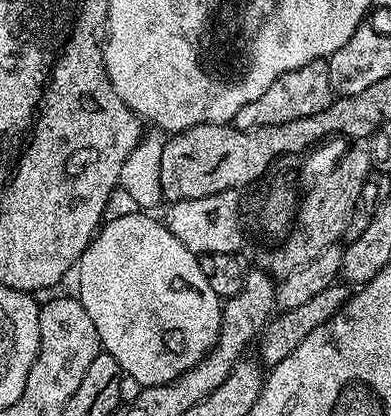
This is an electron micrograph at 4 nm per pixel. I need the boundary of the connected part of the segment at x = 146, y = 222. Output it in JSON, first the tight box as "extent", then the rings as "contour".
{"extent":[75,213,223,387],"contour":[[[136,213],[129,216],[115,217],[114,219],[102,222],[97,234],[94,235],[93,240],[87,245],[87,249],[81,255],[81,259],[75,268],[78,291],[76,291],[76,294],[81,300],[83,309],[87,309],[87,314],[91,316],[91,321],[99,333],[99,341],[101,342],[104,354],[115,357],[115,361],[119,361],[122,372],[135,377],[135,381],[139,381],[142,387],[167,385],[180,377],[184,371],[191,369],[198,363],[217,344],[219,329],[221,328],[221,309],[223,306],[223,300],[213,292],[211,285],[207,285],[207,277],[203,277],[200,258],[194,255],[191,249],[187,249],[187,245],[183,245],[183,241],[179,241],[179,237],[175,237],[175,233],[171,233],[160,218],[152,219],[149,215],[152,214]]]}

